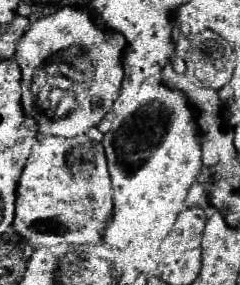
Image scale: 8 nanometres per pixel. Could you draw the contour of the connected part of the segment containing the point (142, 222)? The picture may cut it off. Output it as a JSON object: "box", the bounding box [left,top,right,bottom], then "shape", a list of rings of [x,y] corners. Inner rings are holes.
{"box":[102,77,200,249],"shape":[[[154,77],[142,83],[138,99],[138,111],[102,141],[112,199],[102,243],[112,249],[124,249],[134,241],[164,241],[184,211],[186,193],[200,173],[200,145],[184,95]]]}

